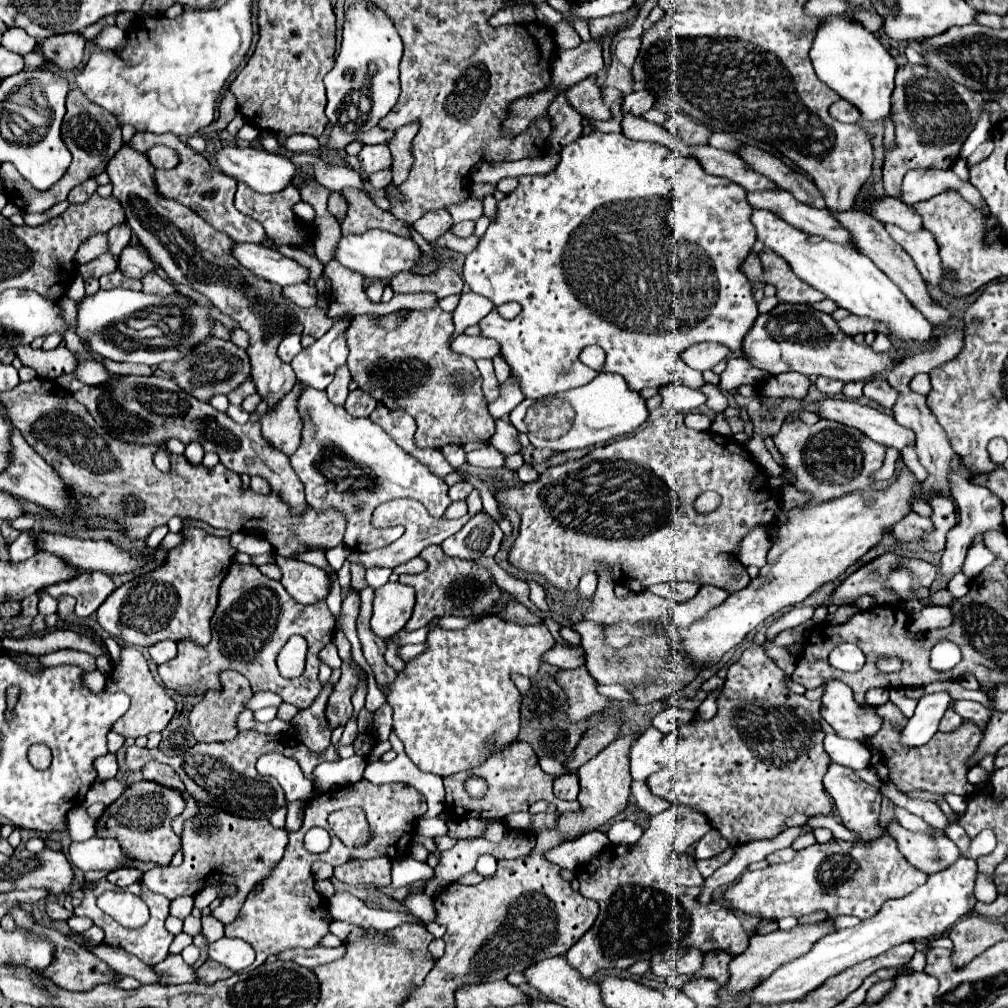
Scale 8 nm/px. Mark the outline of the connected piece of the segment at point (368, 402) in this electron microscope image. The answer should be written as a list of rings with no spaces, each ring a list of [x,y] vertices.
[[[355,390],[349,392],[349,398],[345,400],[343,408],[355,418],[369,418],[369,414],[375,410],[375,400],[367,392]]]

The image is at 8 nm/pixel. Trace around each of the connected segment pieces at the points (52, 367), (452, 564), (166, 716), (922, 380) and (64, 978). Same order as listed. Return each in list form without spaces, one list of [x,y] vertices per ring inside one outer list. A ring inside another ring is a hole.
[[[21,346],[21,348],[17,348],[17,354],[19,354],[19,358],[25,358],[23,366],[33,368],[37,372],[37,376],[49,378],[49,380],[53,380],[61,374],[69,374],[77,368],[75,356],[65,346],[59,346],[49,352],[33,350],[31,346]]]
[[[429,546],[421,552],[421,558],[427,560],[427,570],[419,574],[403,574],[399,576],[401,584],[409,584],[417,590],[417,604],[411,620],[405,624],[407,632],[413,632],[435,618],[441,616],[481,616],[491,610],[497,602],[503,600],[503,590],[497,586],[493,574],[479,566],[475,560],[449,558],[441,552],[439,546]]]
[[[123,648],[121,650],[121,664],[113,668],[111,674],[107,674],[107,692],[125,692],[131,698],[129,710],[113,724],[113,730],[125,738],[137,738],[137,736],[149,736],[151,732],[163,732],[163,728],[169,724],[171,716],[175,714],[175,702],[171,696],[167,696],[165,688],[157,684],[151,676],[151,670],[147,666],[147,660],[143,654],[135,648]]]
[[[917,374],[917,376],[911,380],[911,390],[919,392],[919,394],[929,394],[929,392],[931,392],[929,374]]]
[[[19,906],[11,908],[9,914],[15,918],[15,924],[19,928],[27,928],[31,932],[39,932],[41,936],[47,936],[55,944],[55,960],[47,968],[45,976],[51,978],[57,986],[61,986],[65,990],[75,990],[75,992],[87,992],[87,990],[93,990],[99,984],[107,984],[107,980],[111,980],[111,976],[117,976],[117,972],[113,972],[113,968],[107,968],[107,964],[103,964],[103,960],[99,960],[97,956],[91,956],[91,952],[87,952],[87,948],[75,944],[73,940],[69,940],[67,936],[63,936],[61,932],[57,932],[53,928],[45,928],[45,926],[37,924],[31,918],[31,914],[27,914],[25,910],[21,910]]]

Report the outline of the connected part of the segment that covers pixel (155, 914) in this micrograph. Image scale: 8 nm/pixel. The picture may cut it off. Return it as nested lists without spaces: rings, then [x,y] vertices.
[[[105,878],[95,880],[95,882],[93,882],[93,886],[95,886],[95,888],[87,888],[87,890],[83,892],[83,894],[85,894],[85,898],[83,898],[81,906],[79,906],[79,908],[75,908],[75,914],[77,914],[77,916],[83,916],[83,914],[85,914],[85,916],[89,916],[89,918],[93,920],[93,924],[101,926],[101,928],[103,928],[103,932],[105,932],[105,940],[107,940],[109,944],[119,946],[119,948],[123,948],[123,950],[131,952],[133,956],[139,956],[139,960],[143,960],[143,962],[145,962],[145,964],[149,964],[149,966],[159,964],[159,962],[161,962],[161,960],[169,954],[169,946],[175,938],[173,934],[169,934],[169,932],[165,930],[165,918],[169,916],[169,900],[167,900],[165,896],[161,896],[161,894],[155,894],[155,892],[147,890],[143,882],[135,882],[135,884],[127,886],[127,892],[133,892],[133,894],[137,894],[139,898],[143,898],[143,902],[145,902],[145,904],[149,906],[149,910],[151,910],[151,918],[149,918],[149,922],[147,922],[147,924],[143,924],[143,926],[141,926],[141,928],[137,928],[137,930],[129,930],[129,928],[121,928],[121,924],[113,922],[113,918],[111,918],[111,916],[107,916],[103,910],[99,910],[99,908],[97,908],[97,904],[95,904],[95,900],[97,900],[99,892],[105,892],[105,890],[121,890],[121,888],[119,888],[119,886],[115,886],[115,884],[111,884],[111,882],[107,882]]]

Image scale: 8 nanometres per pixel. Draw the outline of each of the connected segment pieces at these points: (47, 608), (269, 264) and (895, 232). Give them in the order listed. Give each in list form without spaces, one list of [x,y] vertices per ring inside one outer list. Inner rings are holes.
[[[38,591],[40,601],[38,604],[38,611],[40,614],[46,616],[55,614],[57,611],[58,602],[57,599],[51,597],[46,591]]]
[[[235,244],[233,256],[239,260],[241,266],[251,270],[255,276],[275,282],[279,286],[291,286],[309,280],[309,270],[305,266],[265,246]]]
[[[885,224],[885,228],[891,234],[891,238],[899,246],[903,246],[909,252],[909,256],[915,260],[917,270],[921,272],[923,280],[939,286],[943,270],[941,270],[941,258],[939,258],[935,236],[925,228],[921,228],[915,234],[903,232],[899,226],[893,226],[893,224]]]

